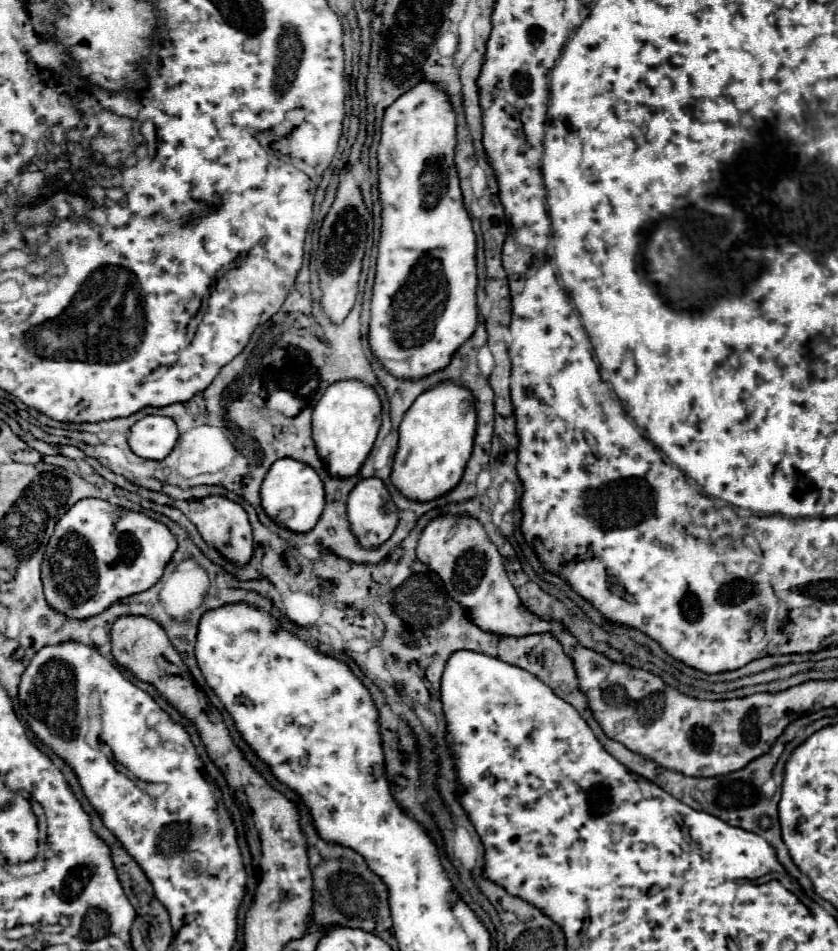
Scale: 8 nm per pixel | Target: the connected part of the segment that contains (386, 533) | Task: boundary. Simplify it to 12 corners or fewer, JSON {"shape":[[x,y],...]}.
{"shape":[[378,477],[348,495],[348,521],[364,547],[398,525],[398,507]]}

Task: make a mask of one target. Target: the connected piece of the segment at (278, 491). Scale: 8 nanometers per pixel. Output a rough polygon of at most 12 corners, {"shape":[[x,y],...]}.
{"shape":[[292,457],[274,461],[262,507],[306,533],[324,509],[318,473]]}

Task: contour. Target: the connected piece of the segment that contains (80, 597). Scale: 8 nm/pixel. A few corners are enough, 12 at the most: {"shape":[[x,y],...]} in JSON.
{"shape":[[96,497],[60,517],[42,561],[74,619],[150,589],[176,535]]}

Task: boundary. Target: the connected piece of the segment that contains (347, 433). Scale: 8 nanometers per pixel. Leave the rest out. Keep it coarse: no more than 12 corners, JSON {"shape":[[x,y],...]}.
{"shape":[[332,383],[312,437],[334,477],[352,477],[380,429],[380,395]]}

